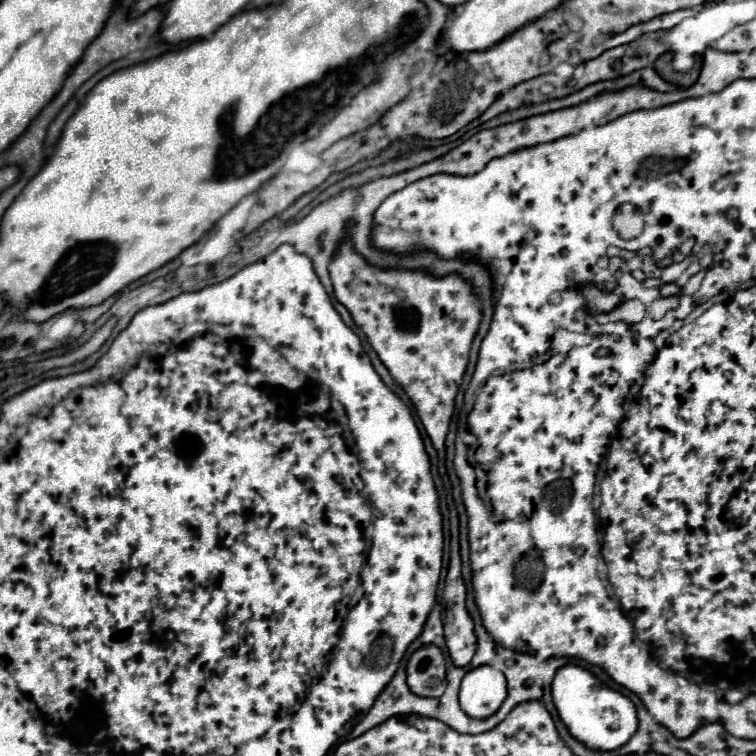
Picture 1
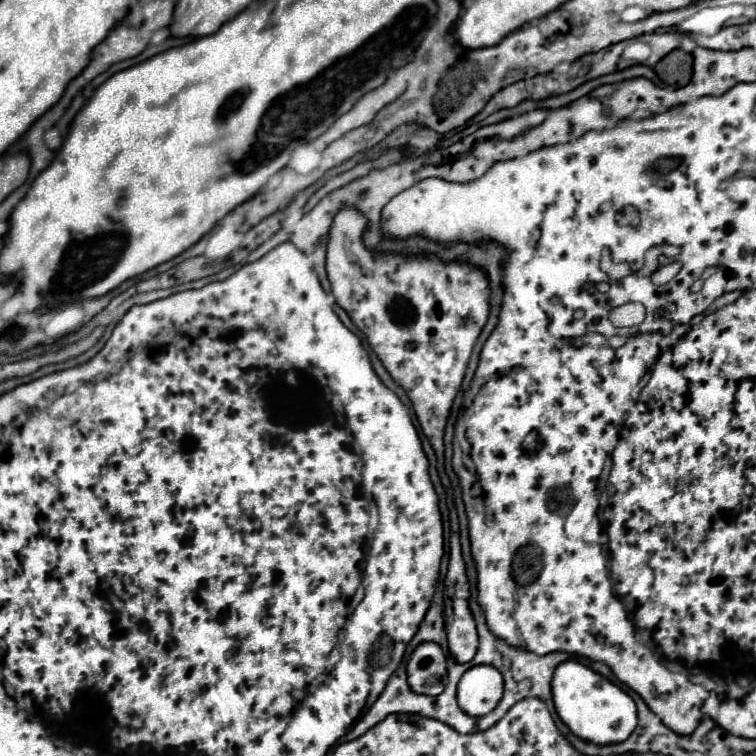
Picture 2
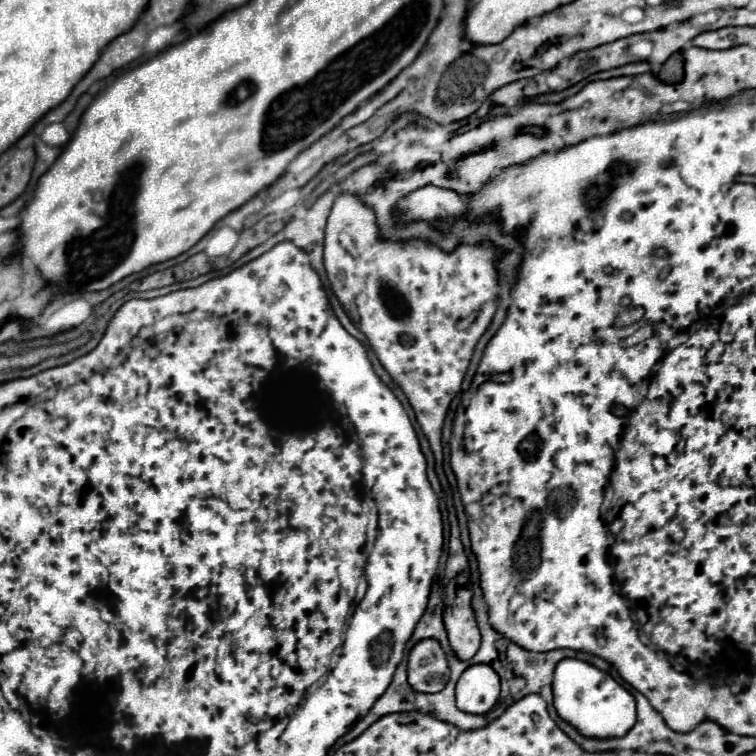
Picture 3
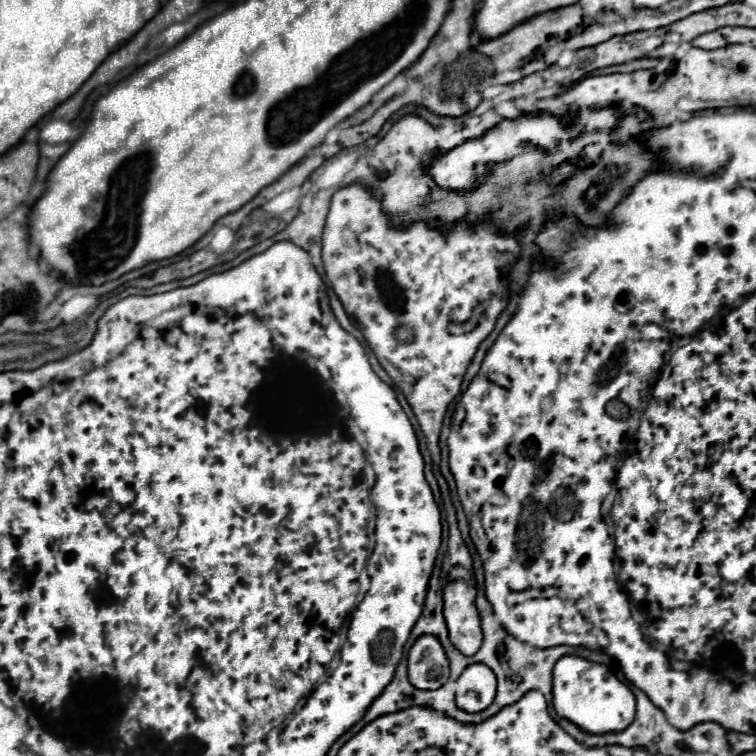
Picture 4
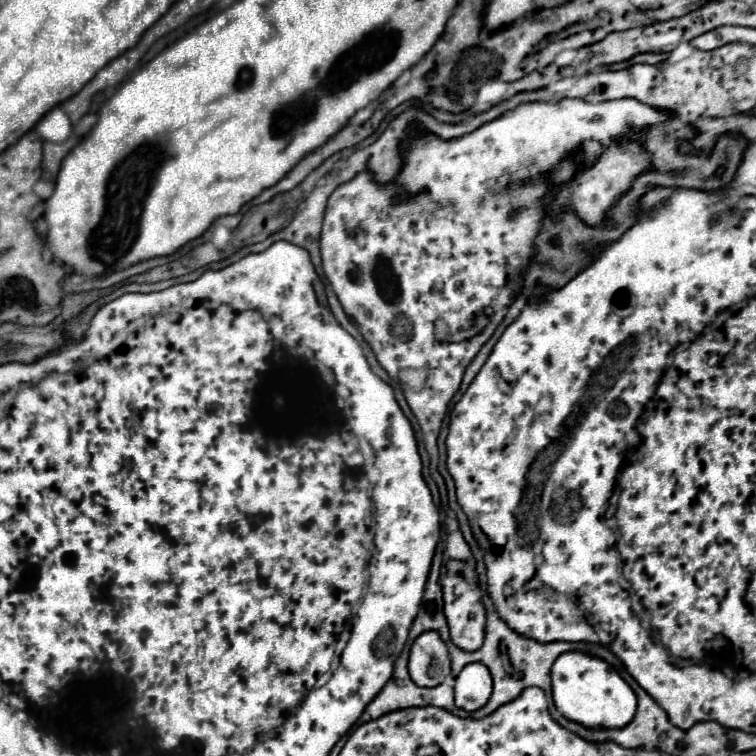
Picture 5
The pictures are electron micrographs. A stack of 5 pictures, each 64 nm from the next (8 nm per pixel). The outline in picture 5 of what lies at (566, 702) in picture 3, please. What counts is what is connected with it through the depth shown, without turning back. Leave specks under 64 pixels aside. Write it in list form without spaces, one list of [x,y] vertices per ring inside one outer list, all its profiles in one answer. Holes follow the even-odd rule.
[[[564,652],[552,666],[554,704],[562,716],[586,728],[622,728],[636,714],[636,694],[628,682],[602,658],[584,652]]]

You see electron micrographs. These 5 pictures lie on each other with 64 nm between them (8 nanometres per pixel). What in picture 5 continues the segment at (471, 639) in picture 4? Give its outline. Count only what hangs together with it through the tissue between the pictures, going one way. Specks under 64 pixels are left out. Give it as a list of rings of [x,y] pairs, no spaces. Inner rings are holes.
[[[442,576],[444,616],[450,626],[452,642],[468,652],[474,652],[484,642],[486,612],[482,604],[482,590],[466,582],[464,576]]]

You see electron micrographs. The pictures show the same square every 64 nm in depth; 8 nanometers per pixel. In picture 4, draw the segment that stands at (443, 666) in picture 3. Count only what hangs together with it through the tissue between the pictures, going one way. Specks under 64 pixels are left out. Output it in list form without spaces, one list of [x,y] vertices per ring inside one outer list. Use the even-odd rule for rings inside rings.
[[[420,636],[408,652],[408,680],[420,690],[436,690],[450,676],[446,652],[436,636]]]

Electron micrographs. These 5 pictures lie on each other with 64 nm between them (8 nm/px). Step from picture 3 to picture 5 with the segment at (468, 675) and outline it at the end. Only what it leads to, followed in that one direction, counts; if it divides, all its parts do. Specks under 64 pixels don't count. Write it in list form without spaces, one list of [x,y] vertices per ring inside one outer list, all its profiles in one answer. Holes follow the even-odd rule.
[[[480,662],[466,664],[454,680],[456,706],[466,712],[482,708],[488,702],[490,694],[492,694],[492,676],[488,668]]]

